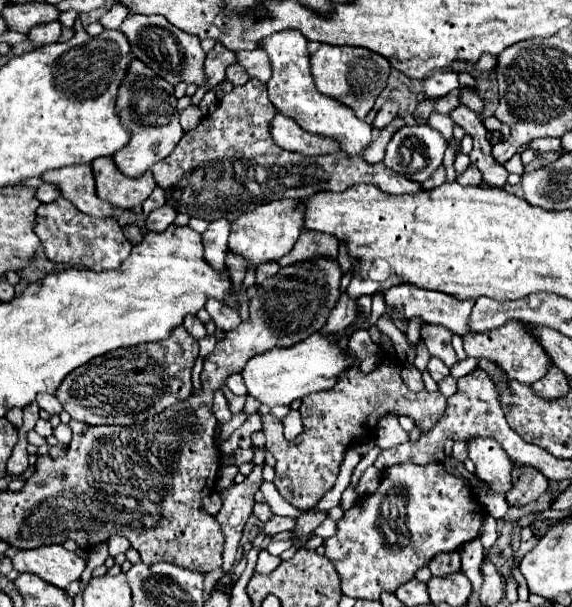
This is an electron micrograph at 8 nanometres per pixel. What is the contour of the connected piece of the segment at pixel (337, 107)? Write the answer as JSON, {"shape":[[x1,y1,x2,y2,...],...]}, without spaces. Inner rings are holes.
{"shape":[[285,29,261,41,261,49,267,51,273,69,273,75,267,83,269,101,281,115,293,119,305,131,337,139,343,145,343,151,347,151,349,155,361,155,365,145,371,141,371,125,365,123,363,119,357,119,355,113,341,101,325,97,323,93,317,91,311,75,307,43,309,43,307,37,299,33,299,29]]}

